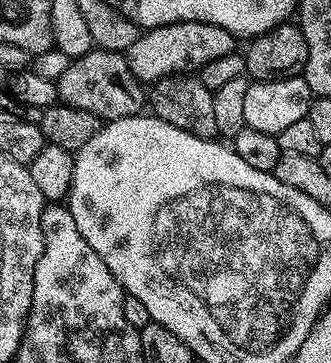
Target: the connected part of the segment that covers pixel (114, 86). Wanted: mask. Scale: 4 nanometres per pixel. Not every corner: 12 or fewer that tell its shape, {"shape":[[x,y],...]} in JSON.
{"shape":[[90,49],[57,82],[59,101],[100,122],[137,117],[144,82],[122,53]]}

